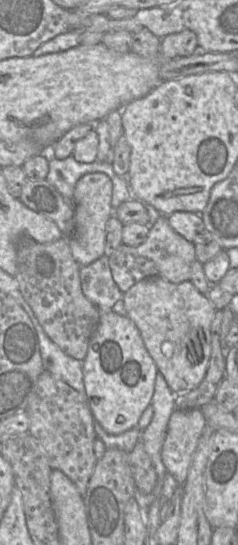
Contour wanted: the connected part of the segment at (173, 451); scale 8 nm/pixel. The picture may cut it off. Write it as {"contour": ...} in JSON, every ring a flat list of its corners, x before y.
{"contour":[[200,408,176,409,170,416,165,439,161,450,161,459,179,485,183,485,198,440,205,428,206,421]]}

